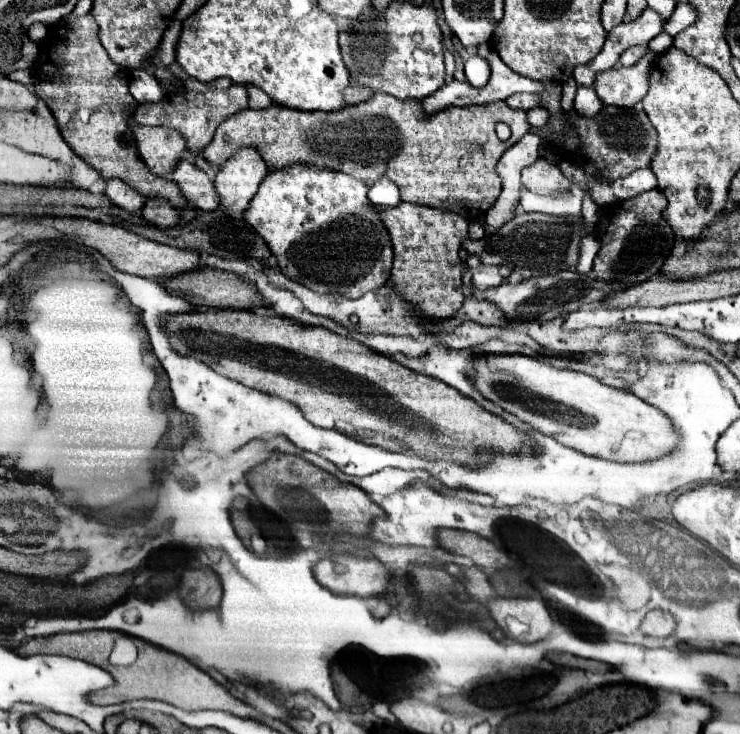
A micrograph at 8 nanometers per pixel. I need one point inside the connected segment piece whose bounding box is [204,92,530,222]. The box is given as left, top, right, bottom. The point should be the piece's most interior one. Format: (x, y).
(449, 161)

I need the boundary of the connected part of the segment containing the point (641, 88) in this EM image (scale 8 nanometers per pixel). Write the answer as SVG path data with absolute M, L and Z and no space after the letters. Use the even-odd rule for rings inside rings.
M650 52L638 64L630 68L612 68L600 72L594 80L594 90L604 104L632 108L638 104L648 92L648 76L650 62L656 54Z

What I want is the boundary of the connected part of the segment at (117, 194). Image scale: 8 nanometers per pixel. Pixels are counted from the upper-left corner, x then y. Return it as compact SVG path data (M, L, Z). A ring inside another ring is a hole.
M108 180L104 192L116 206L120 206L128 212L140 210L146 202L146 198L140 192L134 192L134 188L130 188L130 184L122 184L120 180Z

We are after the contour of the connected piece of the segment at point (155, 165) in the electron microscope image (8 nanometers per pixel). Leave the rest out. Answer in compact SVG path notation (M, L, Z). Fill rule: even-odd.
M134 122L130 126L138 142L138 152L146 166L162 178L172 178L174 166L188 150L186 140L180 136L180 132L168 126L140 126Z

